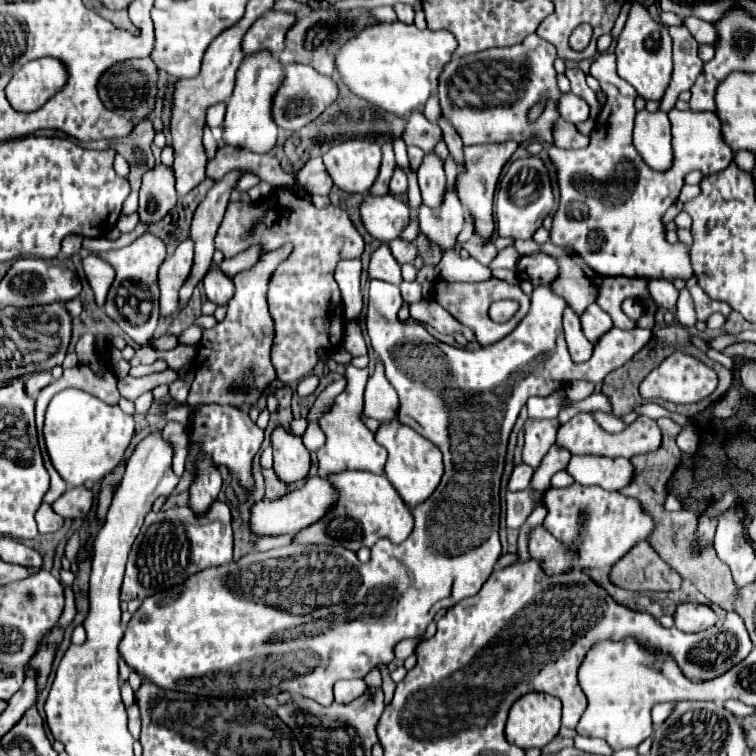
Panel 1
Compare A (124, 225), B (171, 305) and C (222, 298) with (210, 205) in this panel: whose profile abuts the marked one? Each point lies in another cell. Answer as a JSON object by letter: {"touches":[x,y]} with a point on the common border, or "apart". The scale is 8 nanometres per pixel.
{"A":"apart","B":{"touches":[189,272]},"C":{"touches":[206,273]}}

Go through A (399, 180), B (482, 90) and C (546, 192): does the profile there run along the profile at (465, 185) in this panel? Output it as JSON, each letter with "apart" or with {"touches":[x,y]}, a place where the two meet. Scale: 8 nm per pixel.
{"A":"apart","B":{"touches":[492,143]},"C":{"touches":[492,209]}}

